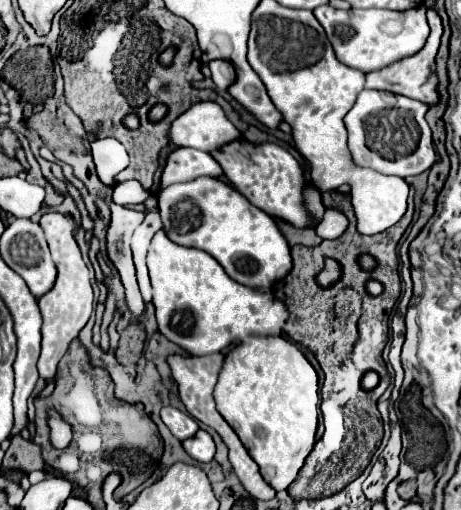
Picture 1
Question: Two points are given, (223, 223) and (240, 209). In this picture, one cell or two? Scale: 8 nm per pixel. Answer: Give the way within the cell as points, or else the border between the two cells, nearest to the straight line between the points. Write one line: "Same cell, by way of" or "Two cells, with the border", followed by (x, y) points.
Same cell, by way of (233, 219)

